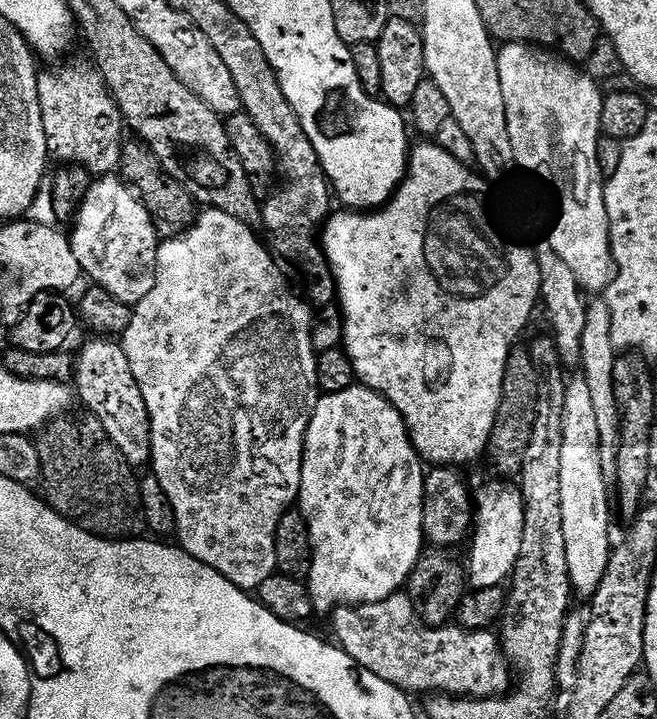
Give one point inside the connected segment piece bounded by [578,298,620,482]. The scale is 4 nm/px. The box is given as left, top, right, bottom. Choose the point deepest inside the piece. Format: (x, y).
(598, 355)

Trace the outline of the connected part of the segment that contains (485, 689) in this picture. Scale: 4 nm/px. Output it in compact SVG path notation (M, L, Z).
M397 594L377 604L341 606L331 613L330 620L336 631L335 643L346 654L350 654L354 662L370 670L370 674L378 674L378 678L382 678L387 684L401 688L406 694L428 692L427 694L443 694L453 698L491 700L503 697L509 691L510 665L495 631L470 632L459 626L423 627L407 594Z

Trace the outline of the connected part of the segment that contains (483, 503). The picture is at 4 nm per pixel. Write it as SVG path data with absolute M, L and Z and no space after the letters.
M492 478L489 484L484 484L480 489L475 489L474 492L474 531L470 536L470 544L472 540L472 561L467 561L466 564L466 576L470 581L471 587L473 589L477 588L495 588L497 586L503 585L505 581L509 579L512 575L512 569L516 567L518 562L518 554L522 550L522 530L524 529L524 494L519 487L511 488L511 483L505 482L500 478Z

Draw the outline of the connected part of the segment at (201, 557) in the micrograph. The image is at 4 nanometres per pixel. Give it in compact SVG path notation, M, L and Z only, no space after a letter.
M209 208L203 214L197 215L195 224L181 236L163 241L157 247L156 281L150 294L146 294L142 302L134 305L130 326L126 326L122 337L122 347L130 362L130 370L138 382L138 390L142 390L142 398L150 414L150 468L158 482L162 482L162 490L166 490L170 506L174 506L175 535L180 536L179 547L198 558L198 562L218 570L218 574L234 582L234 586L245 590L259 590L266 578L277 575L274 534L278 530L278 518L282 518L282 514L297 503L302 482L306 430L322 395L318 386L318 353L312 348L313 309L293 291L279 263L256 236L257 233L253 229L220 209Z

